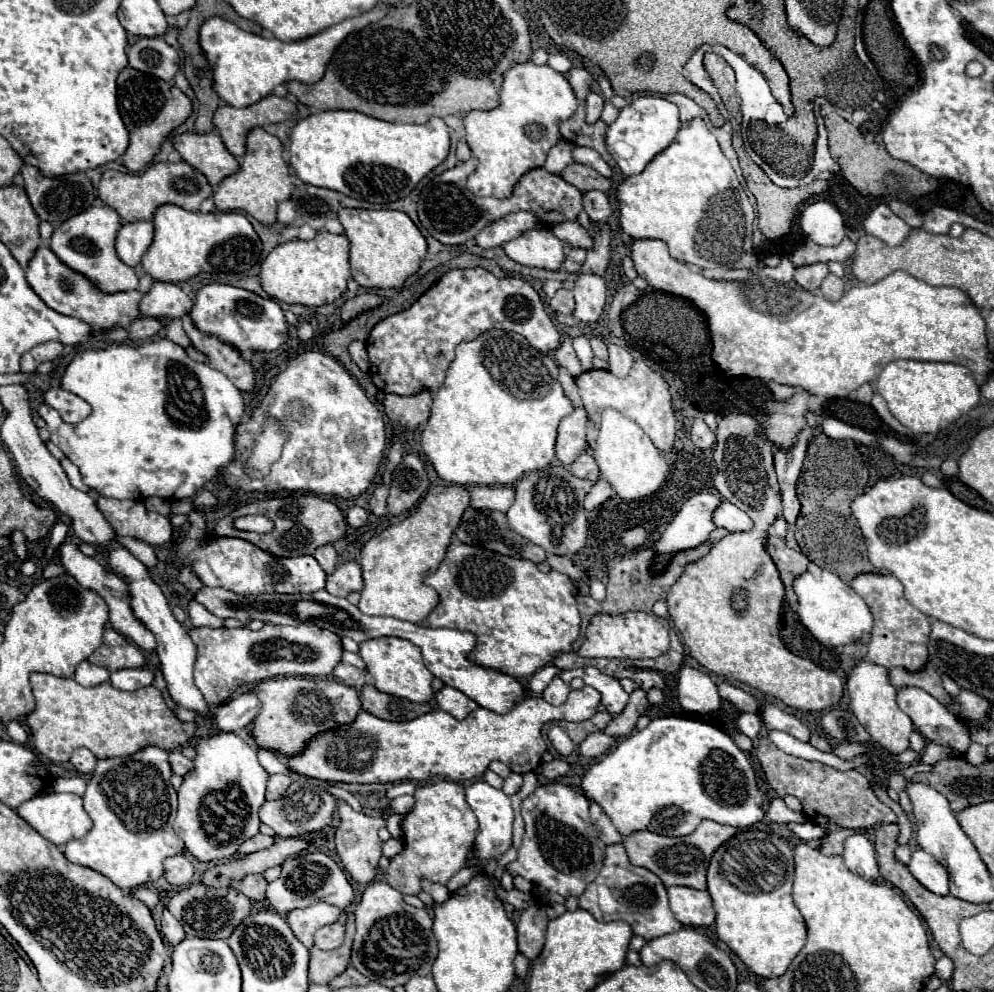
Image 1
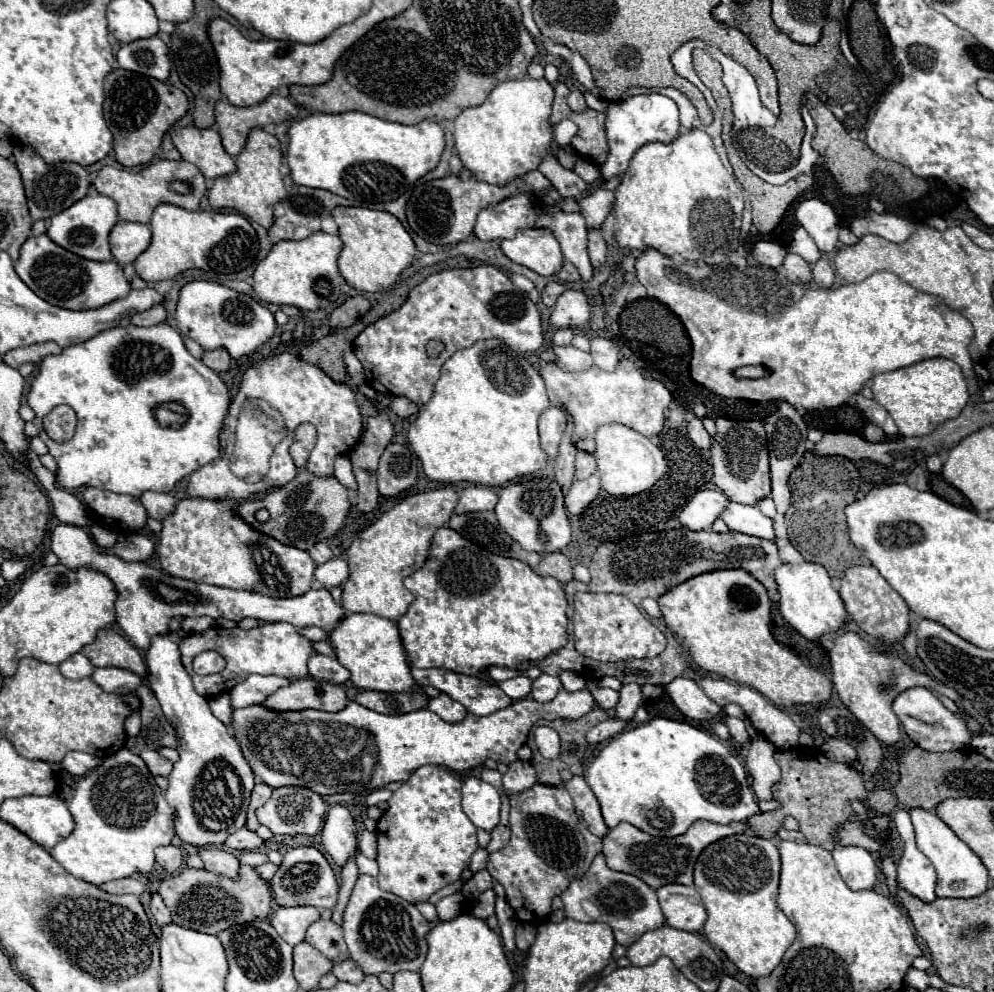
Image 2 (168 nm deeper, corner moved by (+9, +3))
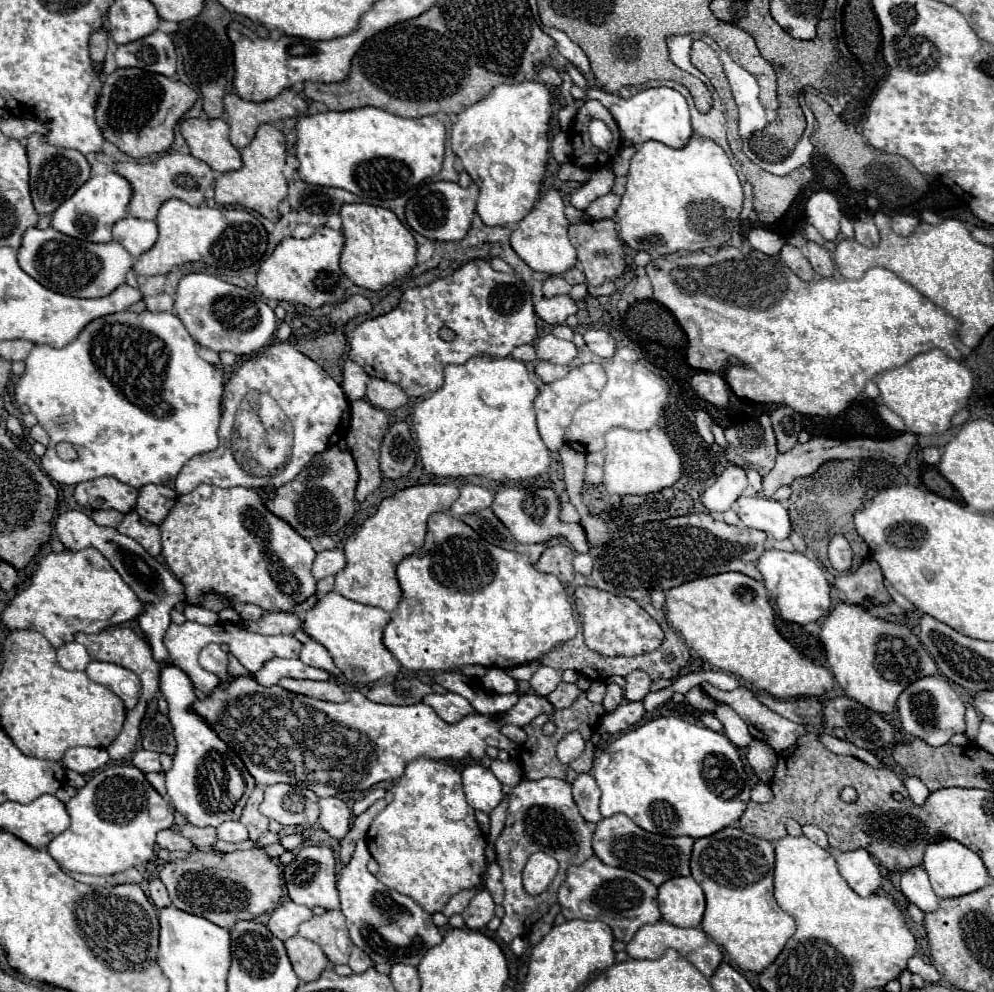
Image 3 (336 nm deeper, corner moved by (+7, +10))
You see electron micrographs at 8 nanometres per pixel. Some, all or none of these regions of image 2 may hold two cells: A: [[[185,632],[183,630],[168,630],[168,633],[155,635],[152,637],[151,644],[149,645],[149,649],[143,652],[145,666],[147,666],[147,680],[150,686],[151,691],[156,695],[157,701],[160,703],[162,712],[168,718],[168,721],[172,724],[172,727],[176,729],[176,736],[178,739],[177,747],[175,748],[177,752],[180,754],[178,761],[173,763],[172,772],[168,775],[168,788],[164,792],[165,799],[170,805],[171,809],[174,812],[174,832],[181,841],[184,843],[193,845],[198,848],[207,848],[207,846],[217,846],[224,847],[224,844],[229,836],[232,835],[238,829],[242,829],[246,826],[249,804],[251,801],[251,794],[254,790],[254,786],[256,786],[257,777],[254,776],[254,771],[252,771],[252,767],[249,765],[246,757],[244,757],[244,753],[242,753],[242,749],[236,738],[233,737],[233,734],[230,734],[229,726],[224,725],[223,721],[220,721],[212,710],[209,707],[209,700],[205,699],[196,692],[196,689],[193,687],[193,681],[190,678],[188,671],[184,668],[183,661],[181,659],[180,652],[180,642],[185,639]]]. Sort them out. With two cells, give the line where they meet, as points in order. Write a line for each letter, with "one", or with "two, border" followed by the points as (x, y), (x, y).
A: one

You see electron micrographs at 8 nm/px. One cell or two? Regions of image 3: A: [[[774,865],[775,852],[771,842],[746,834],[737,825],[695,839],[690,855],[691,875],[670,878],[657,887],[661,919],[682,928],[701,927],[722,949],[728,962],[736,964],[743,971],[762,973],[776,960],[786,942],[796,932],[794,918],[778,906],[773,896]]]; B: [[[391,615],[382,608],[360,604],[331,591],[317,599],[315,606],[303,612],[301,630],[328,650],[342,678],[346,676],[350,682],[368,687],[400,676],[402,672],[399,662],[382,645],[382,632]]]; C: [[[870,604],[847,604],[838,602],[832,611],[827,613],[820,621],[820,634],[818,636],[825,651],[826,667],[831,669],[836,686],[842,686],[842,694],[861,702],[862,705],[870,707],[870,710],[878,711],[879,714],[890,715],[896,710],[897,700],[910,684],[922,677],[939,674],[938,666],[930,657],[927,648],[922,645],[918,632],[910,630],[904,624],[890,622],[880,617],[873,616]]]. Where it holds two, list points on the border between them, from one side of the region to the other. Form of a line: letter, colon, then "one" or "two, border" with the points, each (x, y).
A: two, border (691, 875), (705, 897), (705, 908), (700, 920), (701, 926)
B: one
C: one

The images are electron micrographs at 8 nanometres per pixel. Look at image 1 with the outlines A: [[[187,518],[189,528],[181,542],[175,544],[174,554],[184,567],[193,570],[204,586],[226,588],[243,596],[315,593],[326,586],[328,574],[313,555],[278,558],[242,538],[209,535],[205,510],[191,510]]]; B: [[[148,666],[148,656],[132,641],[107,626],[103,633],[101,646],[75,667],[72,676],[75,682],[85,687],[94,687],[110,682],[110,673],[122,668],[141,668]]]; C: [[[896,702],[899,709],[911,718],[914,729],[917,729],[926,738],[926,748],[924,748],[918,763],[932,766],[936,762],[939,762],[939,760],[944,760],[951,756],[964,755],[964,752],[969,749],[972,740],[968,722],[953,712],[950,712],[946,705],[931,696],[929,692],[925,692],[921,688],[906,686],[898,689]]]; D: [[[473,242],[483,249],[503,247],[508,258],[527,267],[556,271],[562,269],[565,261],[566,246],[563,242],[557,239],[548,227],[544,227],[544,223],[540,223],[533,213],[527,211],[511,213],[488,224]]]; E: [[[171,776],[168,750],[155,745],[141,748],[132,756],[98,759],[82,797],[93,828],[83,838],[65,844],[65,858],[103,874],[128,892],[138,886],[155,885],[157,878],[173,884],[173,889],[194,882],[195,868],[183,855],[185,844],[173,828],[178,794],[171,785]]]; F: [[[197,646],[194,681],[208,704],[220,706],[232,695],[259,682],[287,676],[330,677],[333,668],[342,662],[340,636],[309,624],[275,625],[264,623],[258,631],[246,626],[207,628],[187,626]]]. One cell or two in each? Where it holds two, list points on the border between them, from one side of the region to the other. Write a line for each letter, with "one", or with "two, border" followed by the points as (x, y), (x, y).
A: one
B: two, border (86, 660), (104, 667), (109, 673)
C: two, border (927, 742), (933, 741), (939, 745), (948, 745), (960, 754)
D: two, border (544, 227), (524, 231), (502, 246)
E: two, border (182, 853), (169, 855), (163, 861), (163, 879)
F: one

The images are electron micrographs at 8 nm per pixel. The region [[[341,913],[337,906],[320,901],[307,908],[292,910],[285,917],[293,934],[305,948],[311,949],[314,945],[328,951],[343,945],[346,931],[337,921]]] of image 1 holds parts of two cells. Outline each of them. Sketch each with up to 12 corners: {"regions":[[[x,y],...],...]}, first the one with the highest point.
{"regions":[[[320,901],[285,917],[311,949],[316,931],[338,922],[337,906]],[[334,922],[316,931],[314,946],[325,951],[343,945],[345,927]]]}

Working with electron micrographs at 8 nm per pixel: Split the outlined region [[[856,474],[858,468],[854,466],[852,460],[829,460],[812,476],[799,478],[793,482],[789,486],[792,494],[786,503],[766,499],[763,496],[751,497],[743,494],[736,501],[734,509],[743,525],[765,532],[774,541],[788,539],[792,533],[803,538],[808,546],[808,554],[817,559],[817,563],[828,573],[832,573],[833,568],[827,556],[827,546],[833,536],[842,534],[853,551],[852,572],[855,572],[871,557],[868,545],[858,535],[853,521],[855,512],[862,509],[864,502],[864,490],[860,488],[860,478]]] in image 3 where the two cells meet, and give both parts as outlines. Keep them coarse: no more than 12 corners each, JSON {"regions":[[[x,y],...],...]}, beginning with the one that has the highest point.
{"regions":[[[852,460],[789,486],[792,531],[828,573],[842,534],[852,572],[871,557],[853,521],[864,490]],[[743,494],[743,525],[774,541],[793,533],[786,503]]]}

